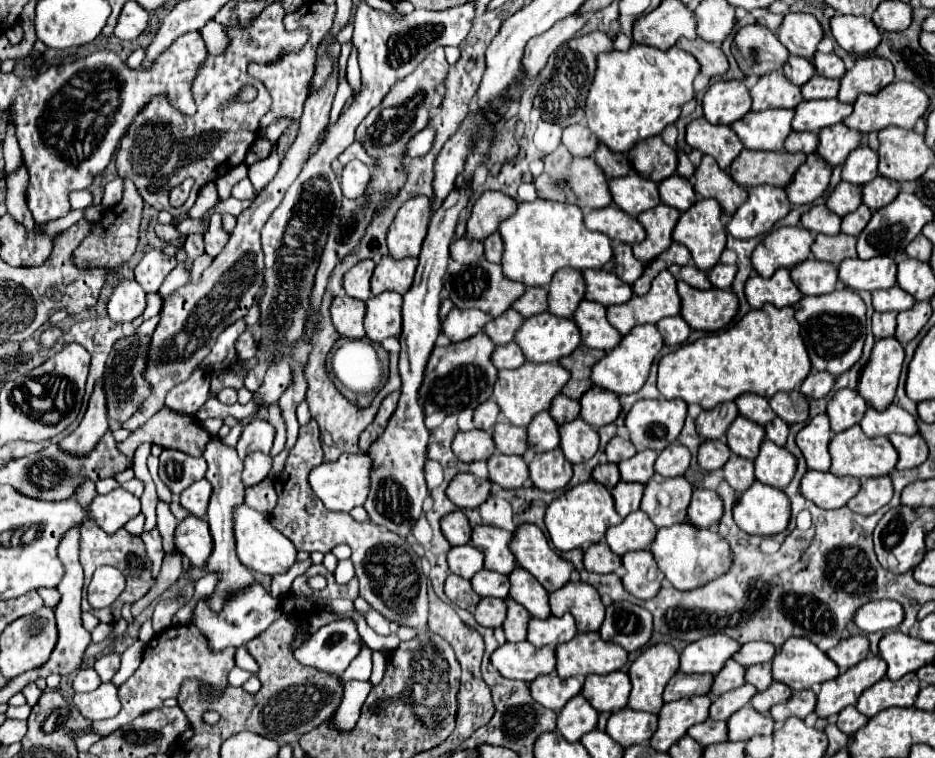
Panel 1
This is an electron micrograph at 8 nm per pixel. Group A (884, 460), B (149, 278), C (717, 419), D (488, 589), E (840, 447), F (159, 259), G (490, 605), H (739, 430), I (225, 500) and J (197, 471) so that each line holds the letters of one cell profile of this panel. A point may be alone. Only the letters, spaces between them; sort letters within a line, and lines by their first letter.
A E
B F
C
D
G
H
I
J

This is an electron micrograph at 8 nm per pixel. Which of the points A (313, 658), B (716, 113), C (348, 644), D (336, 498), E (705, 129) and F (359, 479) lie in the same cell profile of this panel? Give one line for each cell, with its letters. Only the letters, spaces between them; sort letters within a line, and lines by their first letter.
A C
B
D F
E

